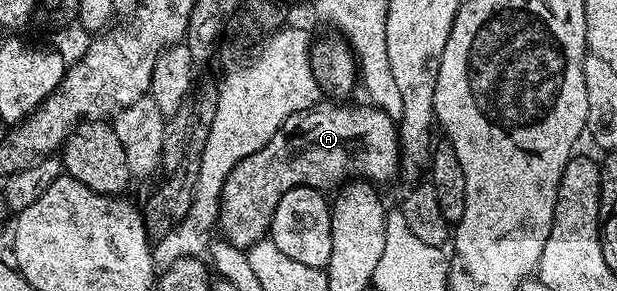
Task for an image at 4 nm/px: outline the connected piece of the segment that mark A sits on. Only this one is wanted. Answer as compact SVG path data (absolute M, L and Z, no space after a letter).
M350 102L326 103L313 104L308 110L296 110L296 114L286 119L284 126L268 138L263 148L256 150L256 154L248 154L248 158L228 174L220 194L216 225L221 239L236 248L249 249L255 240L261 240L269 233L272 214L276 214L280 198L293 188L317 188L326 194L329 188L337 189L355 173L378 186L399 175L400 153L395 120L369 102L362 102L359 108L346 104Z

